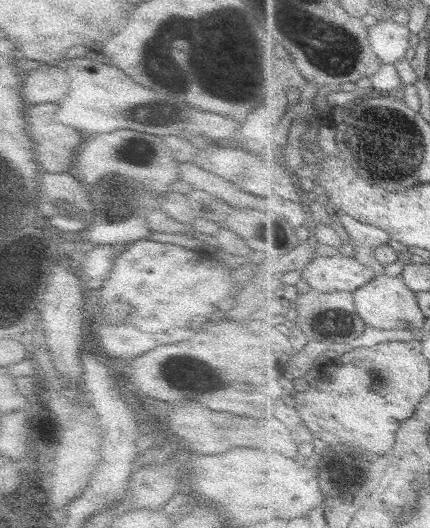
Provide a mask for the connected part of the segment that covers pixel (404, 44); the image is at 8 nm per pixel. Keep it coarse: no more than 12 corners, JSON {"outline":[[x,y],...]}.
{"outline":[[393,19],[370,27],[385,64],[410,56],[412,29]]}

